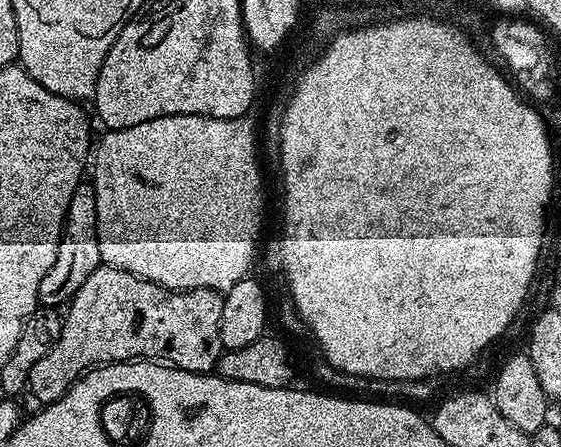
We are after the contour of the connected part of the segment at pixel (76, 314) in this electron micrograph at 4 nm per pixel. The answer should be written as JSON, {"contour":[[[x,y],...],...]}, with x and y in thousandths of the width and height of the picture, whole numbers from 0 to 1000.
{"contour":[[[182,591],[119,678],[105,761],[55,823],[48,870],[62,877],[75,908],[87,908],[111,890],[153,828],[193,810],[285,805],[321,828],[371,837],[385,830],[398,790],[390,752],[396,707],[398,664],[385,649],[299,649]]]}

